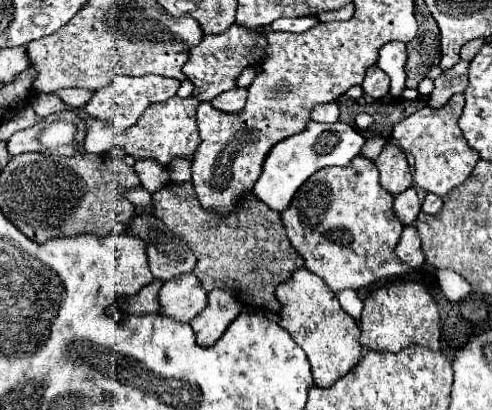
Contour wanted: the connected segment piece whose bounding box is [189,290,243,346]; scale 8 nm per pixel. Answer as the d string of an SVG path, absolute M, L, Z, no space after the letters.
M211 290L207 294L207 306L189 324L195 330L201 346L213 346L227 326L241 314L241 304L225 290Z

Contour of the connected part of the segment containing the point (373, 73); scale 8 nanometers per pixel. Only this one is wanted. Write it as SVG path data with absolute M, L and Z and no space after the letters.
M371 66L371 68L367 70L367 74L365 74L365 80L363 80L361 88L363 88L363 92L369 94L371 98L381 100L381 98L387 96L387 92L389 92L389 76L387 76L383 70L379 70L377 66Z

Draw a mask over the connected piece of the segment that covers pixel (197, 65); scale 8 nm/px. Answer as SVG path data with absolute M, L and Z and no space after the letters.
M233 24L223 34L205 36L199 46L193 46L193 50L189 52L189 62L183 66L183 72L195 86L193 96L199 102L209 102L217 94L231 90L245 66L257 66L265 60L265 42L265 32L253 32L245 28L241 30L241 26L237 24Z

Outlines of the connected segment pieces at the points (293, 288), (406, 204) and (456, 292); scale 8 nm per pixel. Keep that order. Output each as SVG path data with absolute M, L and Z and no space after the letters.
M307 268L295 270L291 280L275 288L275 296L281 302L279 326L285 328L307 354L315 384L319 388L329 388L357 364L361 354L357 322L341 310L335 292L331 292L329 286Z
M411 186L409 190L401 192L395 196L395 202L393 202L393 214L395 218L403 224L403 226L411 226L417 216L421 212L421 202L419 202L419 196L417 196L417 190Z
M435 270L435 276L449 302L459 302L471 292L469 282L465 282L465 278L453 270Z

